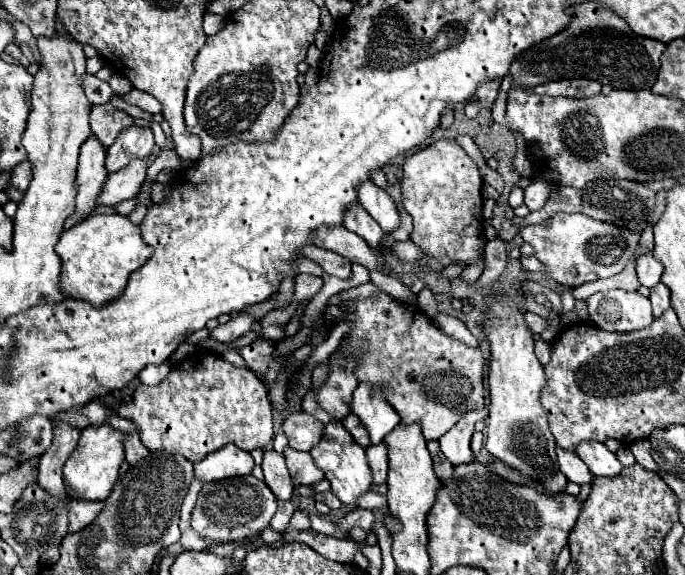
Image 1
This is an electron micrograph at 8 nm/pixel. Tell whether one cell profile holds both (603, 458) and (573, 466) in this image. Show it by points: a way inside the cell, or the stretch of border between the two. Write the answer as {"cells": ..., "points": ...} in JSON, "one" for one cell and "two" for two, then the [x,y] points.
{"cells":"two","points":[[575,452],[581,458],[581,461],[583,461],[583,463],[587,465],[589,471],[594,475],[594,477]]}

